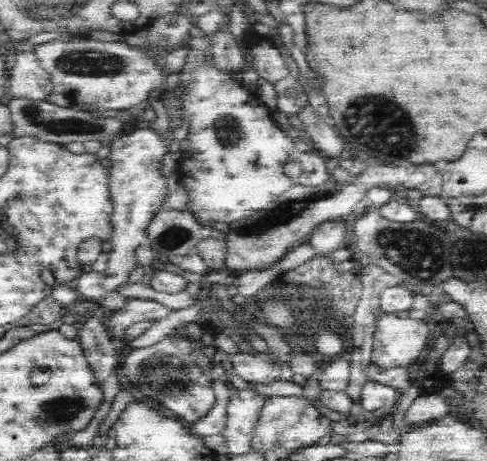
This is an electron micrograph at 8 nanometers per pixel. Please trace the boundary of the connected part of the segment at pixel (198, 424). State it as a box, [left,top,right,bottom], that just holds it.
[185,378,235,438]

